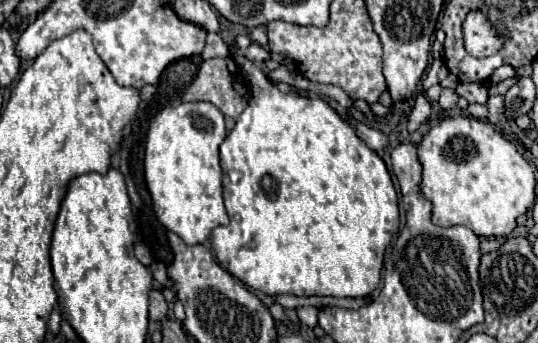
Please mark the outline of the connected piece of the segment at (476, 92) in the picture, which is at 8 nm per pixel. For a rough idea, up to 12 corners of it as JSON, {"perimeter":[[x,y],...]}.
{"perimeter":[[462,83],[456,87],[459,96],[470,104],[485,105],[488,85]]}

